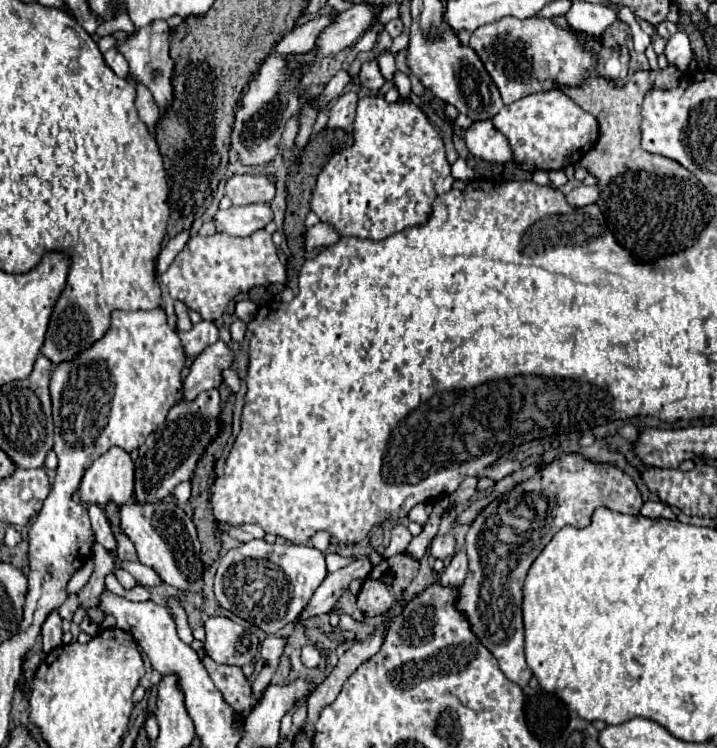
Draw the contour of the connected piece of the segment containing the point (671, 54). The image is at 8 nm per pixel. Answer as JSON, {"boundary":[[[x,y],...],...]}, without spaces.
{"boundary":[[[680,30],[674,36],[670,36],[666,42],[664,54],[672,66],[680,66],[680,70],[686,70],[692,60],[692,48],[690,48],[690,40],[686,32]]]}

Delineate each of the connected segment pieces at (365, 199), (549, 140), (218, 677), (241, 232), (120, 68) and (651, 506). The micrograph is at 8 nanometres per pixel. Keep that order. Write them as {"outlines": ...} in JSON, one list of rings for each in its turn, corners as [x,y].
{"outlines":[[[[382,94],[358,102],[354,146],[334,154],[322,168],[312,212],[336,226],[340,236],[384,240],[408,226],[426,222],[438,194],[452,188],[444,142],[412,102],[388,104]]],[[[564,92],[532,94],[518,102],[512,102],[492,118],[496,130],[500,130],[514,152],[514,162],[520,170],[564,170],[576,164],[586,152],[590,152],[598,140],[598,120],[584,112]]],[[[208,656],[202,662],[204,662],[210,678],[214,680],[216,688],[222,692],[224,700],[232,708],[248,714],[256,706],[254,694],[250,690],[250,682],[246,680],[246,676],[242,674],[242,670],[238,666],[220,666],[220,664],[212,662]]],[[[268,204],[232,206],[228,210],[220,210],[214,216],[216,230],[226,232],[230,236],[248,236],[254,230],[264,228],[270,220],[272,220],[272,210]]],[[[116,48],[104,52],[104,60],[106,60],[106,64],[114,70],[116,76],[120,76],[120,78],[126,78],[126,76],[128,76],[128,72],[130,72],[128,62],[126,62],[126,58],[124,58]]],[[[646,502],[642,506],[640,514],[646,516],[646,518],[662,518],[662,516],[666,516],[666,504],[662,504],[662,502]]]]}

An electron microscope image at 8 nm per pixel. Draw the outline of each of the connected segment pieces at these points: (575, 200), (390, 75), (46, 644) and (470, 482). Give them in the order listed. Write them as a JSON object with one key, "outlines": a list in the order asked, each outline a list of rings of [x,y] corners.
{"outlines":[[[[594,184],[594,186],[578,186],[578,188],[574,188],[574,190],[566,196],[568,204],[574,206],[574,208],[594,204],[596,198],[598,198],[598,186],[596,186],[596,184]]],[[[390,52],[382,54],[378,58],[378,64],[380,64],[380,72],[384,76],[386,82],[392,82],[394,80],[394,74],[396,74],[396,62],[394,62],[394,56]]],[[[52,612],[44,626],[42,626],[42,650],[50,652],[56,646],[62,646],[62,618],[58,616],[58,612]]],[[[468,476],[468,478],[458,486],[458,490],[450,494],[450,504],[456,506],[456,504],[468,502],[468,500],[476,494],[476,486],[478,486],[478,478],[476,478],[476,476]]]]}

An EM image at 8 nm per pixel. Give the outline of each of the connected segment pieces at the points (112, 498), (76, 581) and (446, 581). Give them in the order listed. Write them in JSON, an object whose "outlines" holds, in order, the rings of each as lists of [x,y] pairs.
{"outlines":[[[[110,448],[86,470],[78,494],[84,504],[98,504],[102,510],[112,502],[118,508],[128,504],[134,486],[134,464],[120,448]]],[[[86,560],[84,566],[80,570],[76,570],[68,582],[68,594],[78,594],[78,590],[82,590],[86,586],[86,582],[90,580],[90,572],[94,570],[92,560]]],[[[458,552],[458,554],[454,554],[452,562],[446,566],[446,570],[444,570],[444,574],[440,576],[438,582],[442,586],[458,588],[466,578],[466,570],[468,570],[468,558],[466,558],[464,552]]]]}

